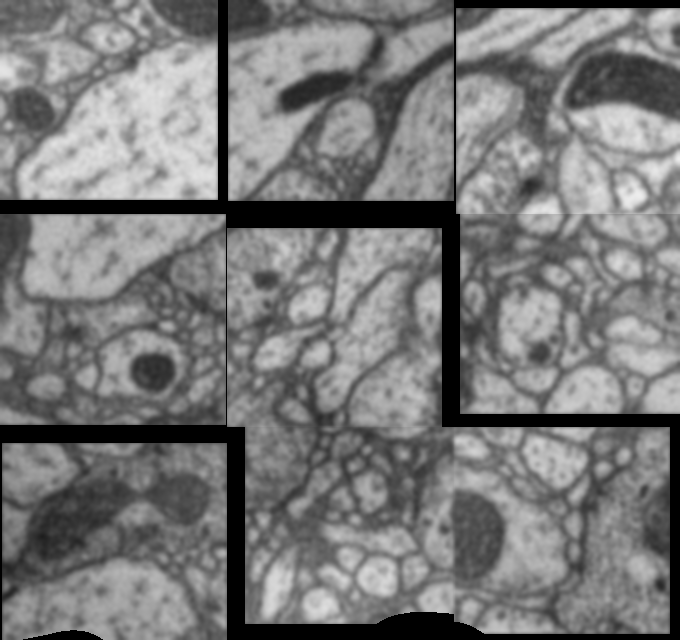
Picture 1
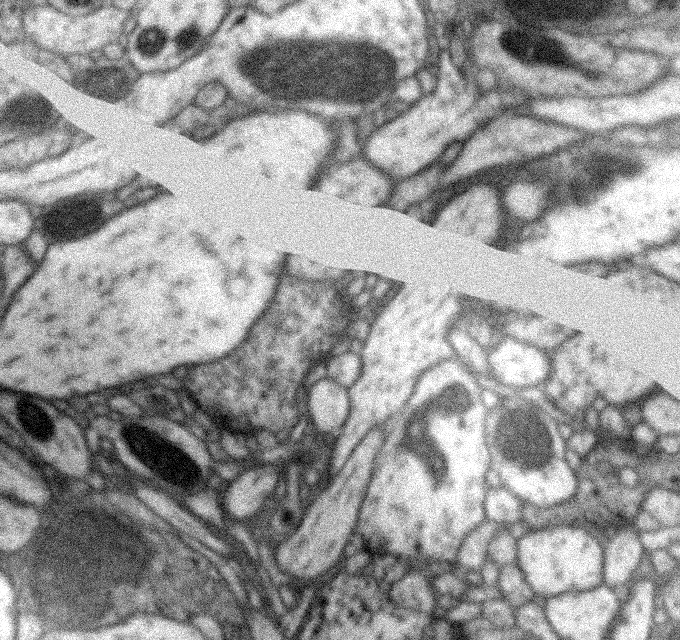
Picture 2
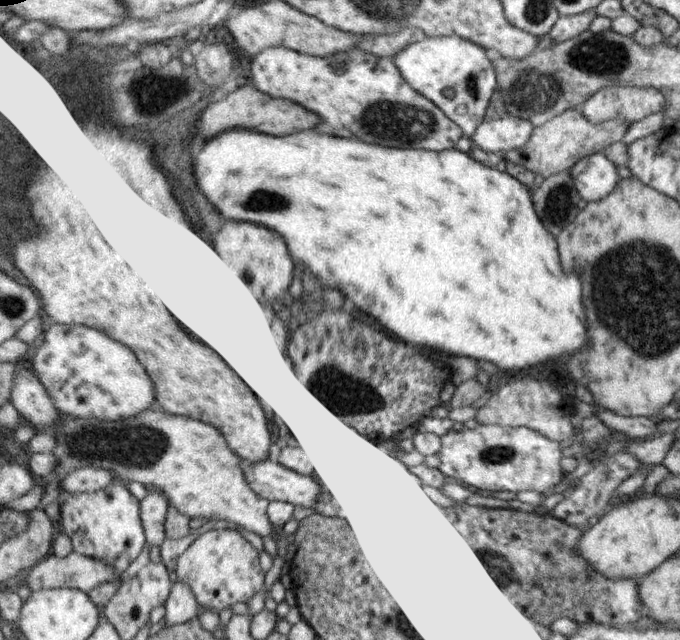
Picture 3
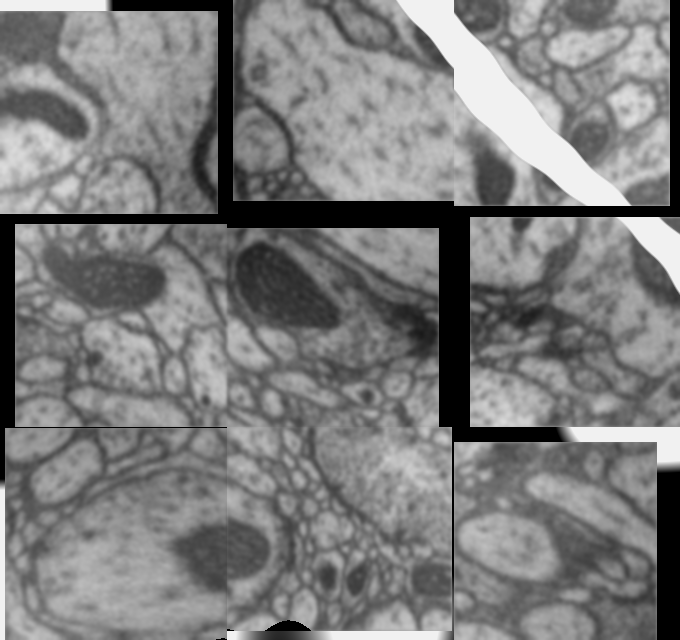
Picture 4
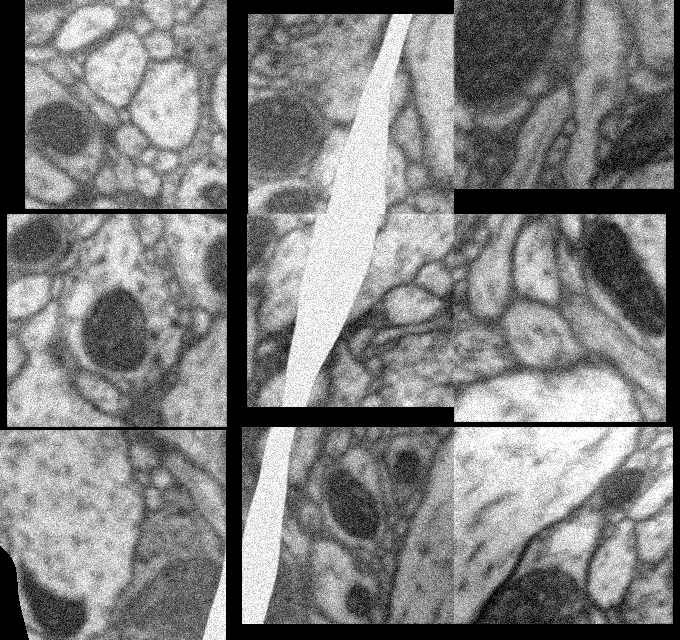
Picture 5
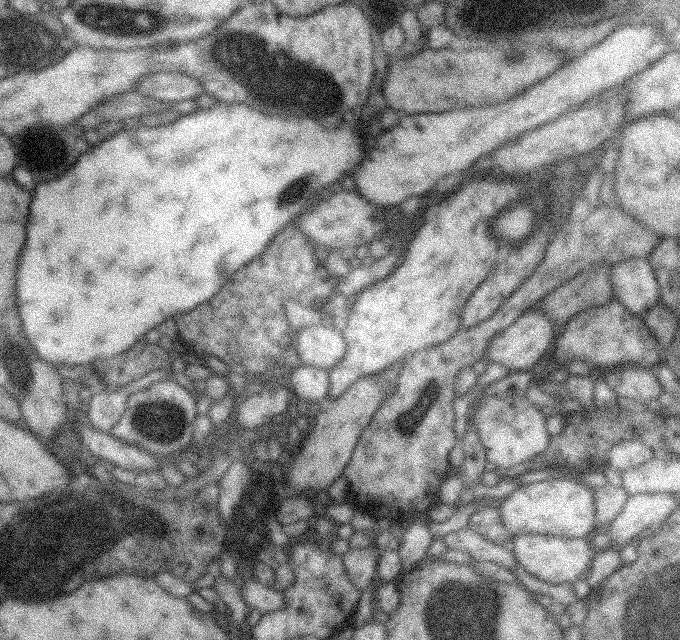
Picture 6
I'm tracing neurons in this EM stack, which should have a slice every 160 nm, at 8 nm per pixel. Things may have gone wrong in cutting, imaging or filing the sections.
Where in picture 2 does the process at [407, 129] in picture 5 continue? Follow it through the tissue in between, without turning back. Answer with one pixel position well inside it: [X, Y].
[548, 333]

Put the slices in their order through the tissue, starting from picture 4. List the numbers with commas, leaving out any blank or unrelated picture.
4, 3, 1, 6, 2, 5

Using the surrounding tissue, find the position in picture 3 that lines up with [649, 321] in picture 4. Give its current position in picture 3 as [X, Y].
[629, 360]

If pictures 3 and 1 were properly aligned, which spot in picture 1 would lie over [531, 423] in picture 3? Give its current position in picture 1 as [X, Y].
[107, 333]

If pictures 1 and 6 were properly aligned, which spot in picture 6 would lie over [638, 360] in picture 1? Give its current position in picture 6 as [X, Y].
[624, 480]

